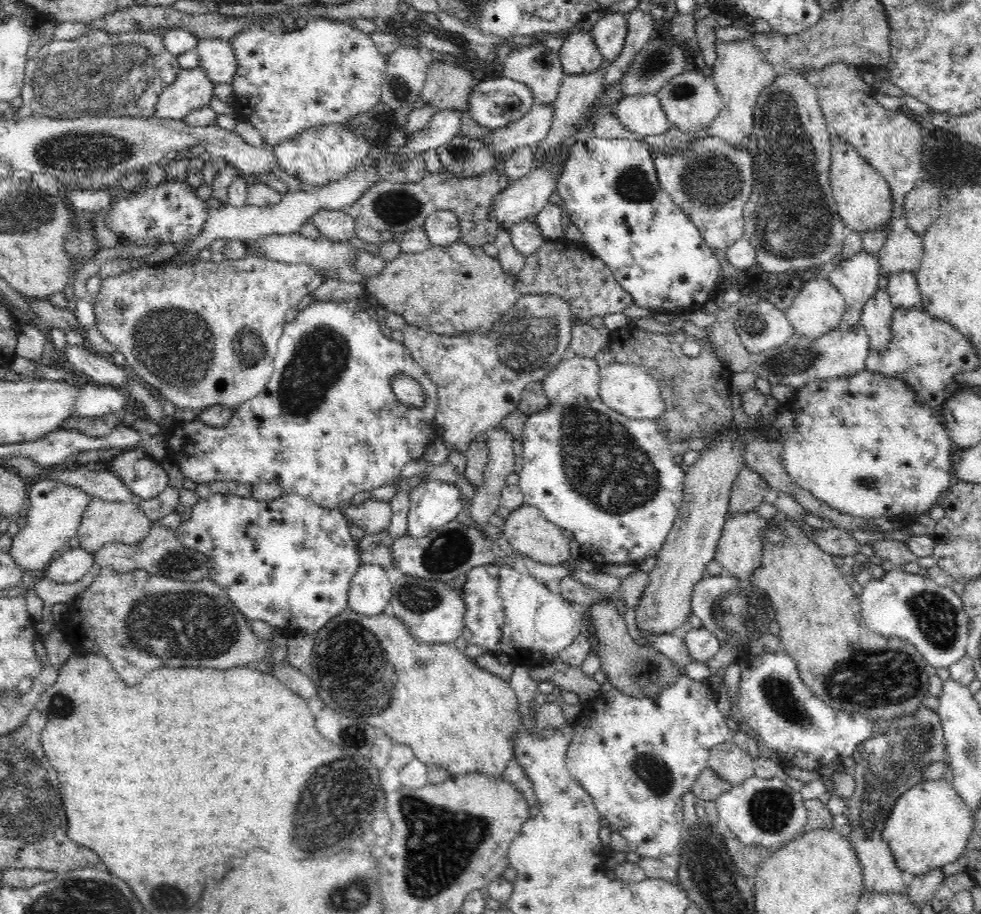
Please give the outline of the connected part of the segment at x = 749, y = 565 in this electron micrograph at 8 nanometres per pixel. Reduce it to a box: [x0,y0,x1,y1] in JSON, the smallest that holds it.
[715,511,770,580]

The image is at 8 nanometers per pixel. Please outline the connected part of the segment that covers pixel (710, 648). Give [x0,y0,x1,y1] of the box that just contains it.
[682,626,721,664]

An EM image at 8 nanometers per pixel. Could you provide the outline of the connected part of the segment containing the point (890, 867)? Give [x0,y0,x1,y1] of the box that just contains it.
[846,705,946,895]

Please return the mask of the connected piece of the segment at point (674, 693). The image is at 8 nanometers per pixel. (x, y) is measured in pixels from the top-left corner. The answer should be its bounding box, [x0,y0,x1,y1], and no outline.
[566,673,732,859]

